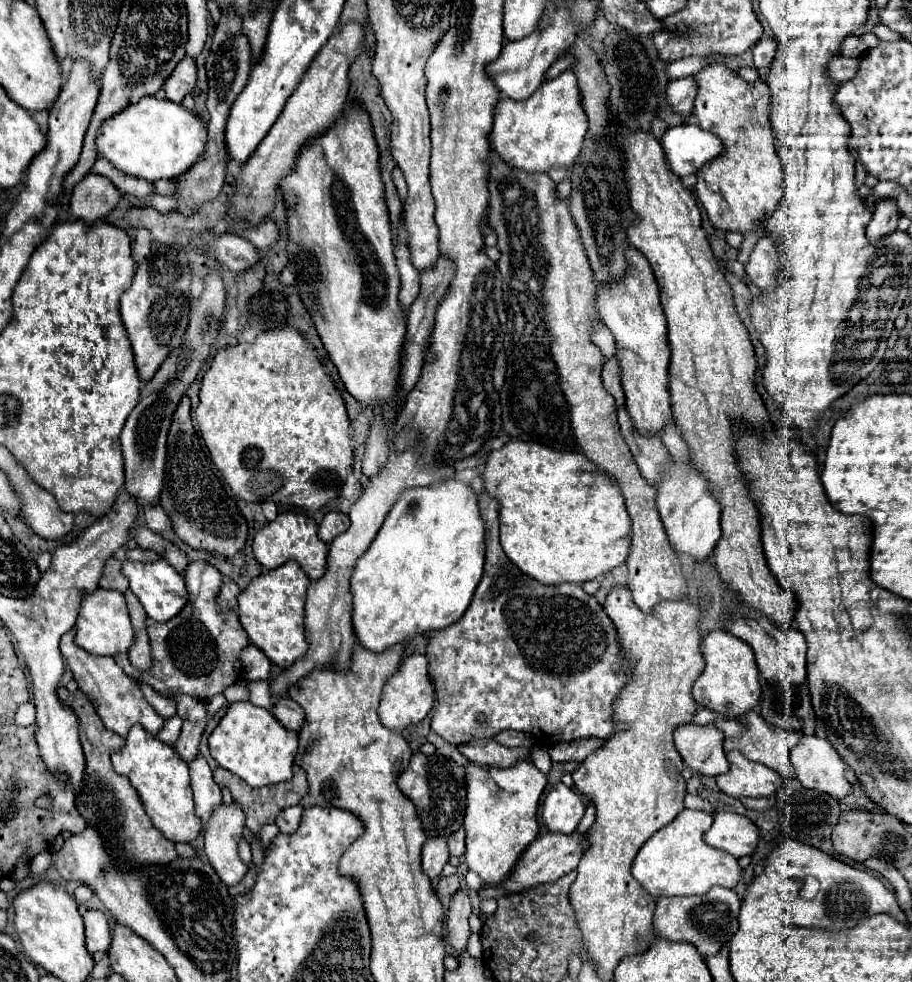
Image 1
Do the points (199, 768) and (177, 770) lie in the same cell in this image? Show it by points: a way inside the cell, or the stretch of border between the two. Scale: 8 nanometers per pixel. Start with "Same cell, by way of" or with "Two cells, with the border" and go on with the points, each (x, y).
Two cells, with the border (188, 763), (195, 812), (196, 815), (200, 818), (203, 828)

